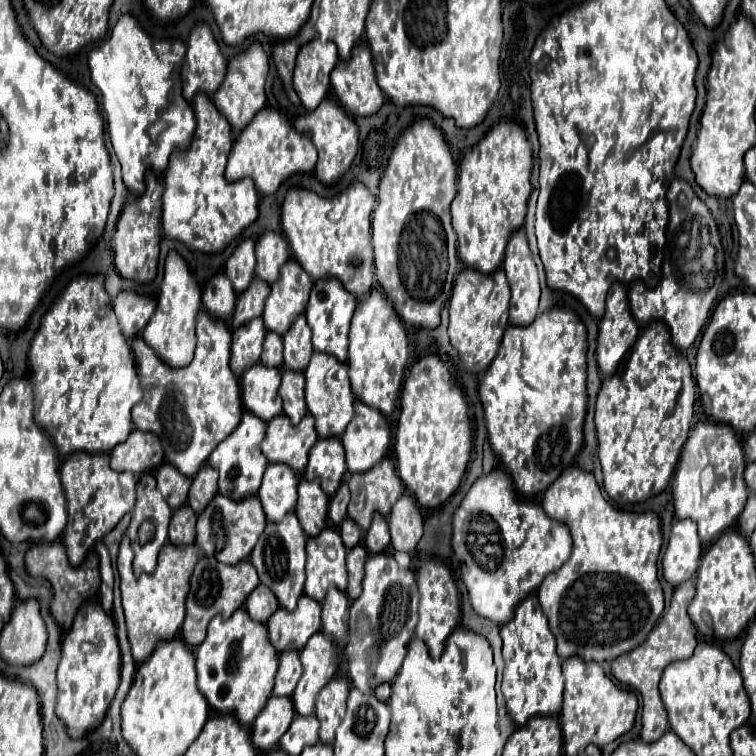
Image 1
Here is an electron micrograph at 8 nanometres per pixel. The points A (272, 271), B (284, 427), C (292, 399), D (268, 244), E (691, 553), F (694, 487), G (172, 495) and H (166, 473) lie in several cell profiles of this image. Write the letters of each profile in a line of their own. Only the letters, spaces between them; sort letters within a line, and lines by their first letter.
A D
B
C
E
F
G H

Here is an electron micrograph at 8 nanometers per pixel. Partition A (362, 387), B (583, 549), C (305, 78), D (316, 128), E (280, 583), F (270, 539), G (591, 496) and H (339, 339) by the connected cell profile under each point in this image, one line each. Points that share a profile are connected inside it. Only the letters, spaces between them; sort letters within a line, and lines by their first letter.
A
B G
C
D
E F
H

